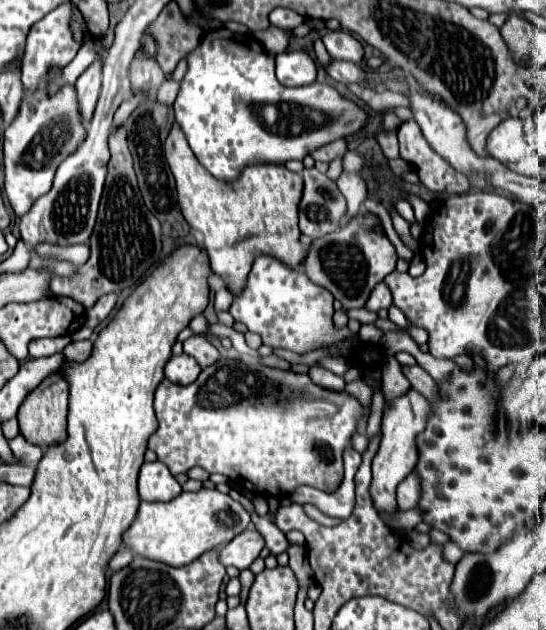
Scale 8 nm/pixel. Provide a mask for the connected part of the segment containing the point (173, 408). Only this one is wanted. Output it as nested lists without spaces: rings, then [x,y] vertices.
[[[222,357],[218,359],[214,365],[202,369],[202,373],[198,375],[198,379],[190,385],[178,385],[172,383],[168,379],[164,379],[154,395],[154,411],[156,411],[156,419],[158,419],[158,429],[150,435],[148,441],[148,449],[156,451],[158,461],[162,461],[172,475],[178,473],[186,473],[192,467],[202,467],[208,473],[222,473],[226,475],[232,483],[238,483],[244,491],[256,493],[256,495],[274,495],[274,497],[286,497],[292,495],[296,491],[296,487],[300,485],[310,485],[310,487],[318,487],[322,491],[334,491],[338,487],[338,483],[342,481],[344,475],[344,467],[342,467],[342,453],[352,445],[352,437],[358,433],[358,423],[362,417],[370,415],[370,407],[364,407],[354,395],[346,393],[346,391],[330,391],[324,389],[316,383],[312,383],[312,379],[306,373],[294,373],[294,371],[282,371],[282,369],[272,369],[262,365],[260,361],[250,361],[244,363],[242,359],[230,359],[230,357]]]

